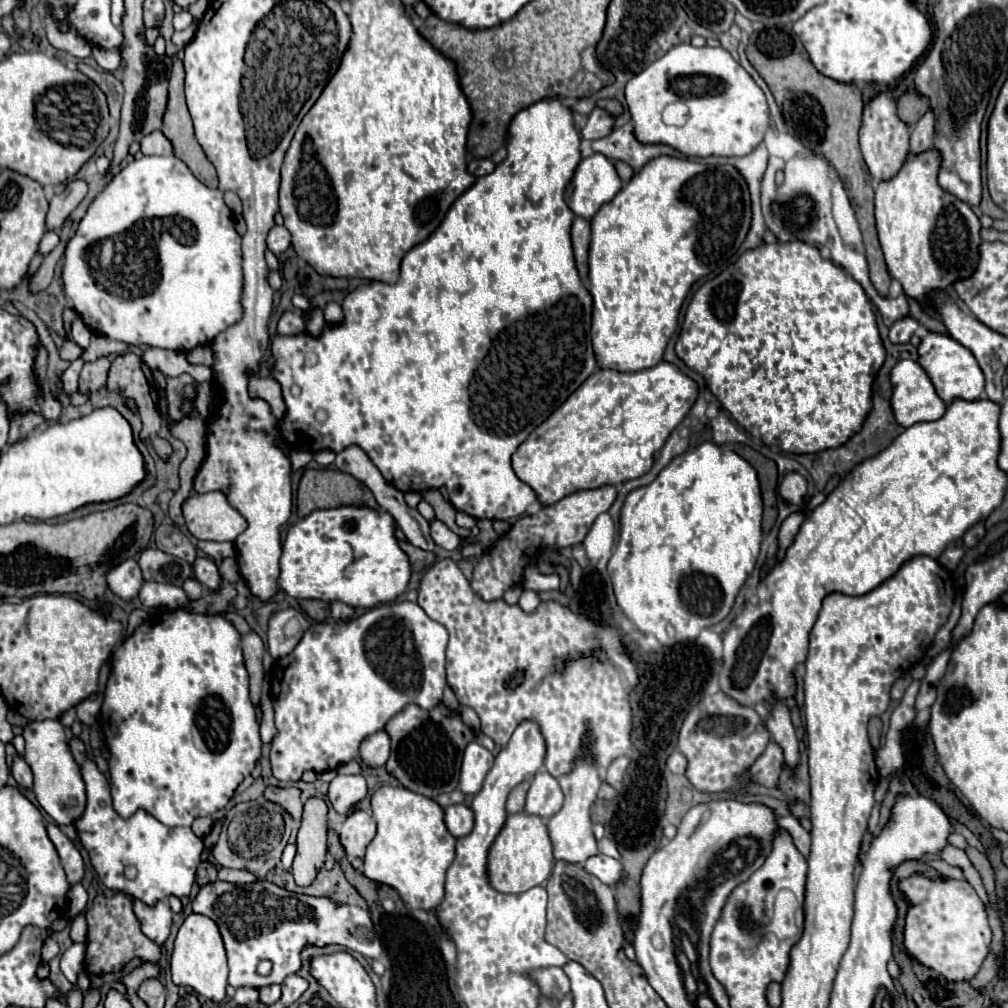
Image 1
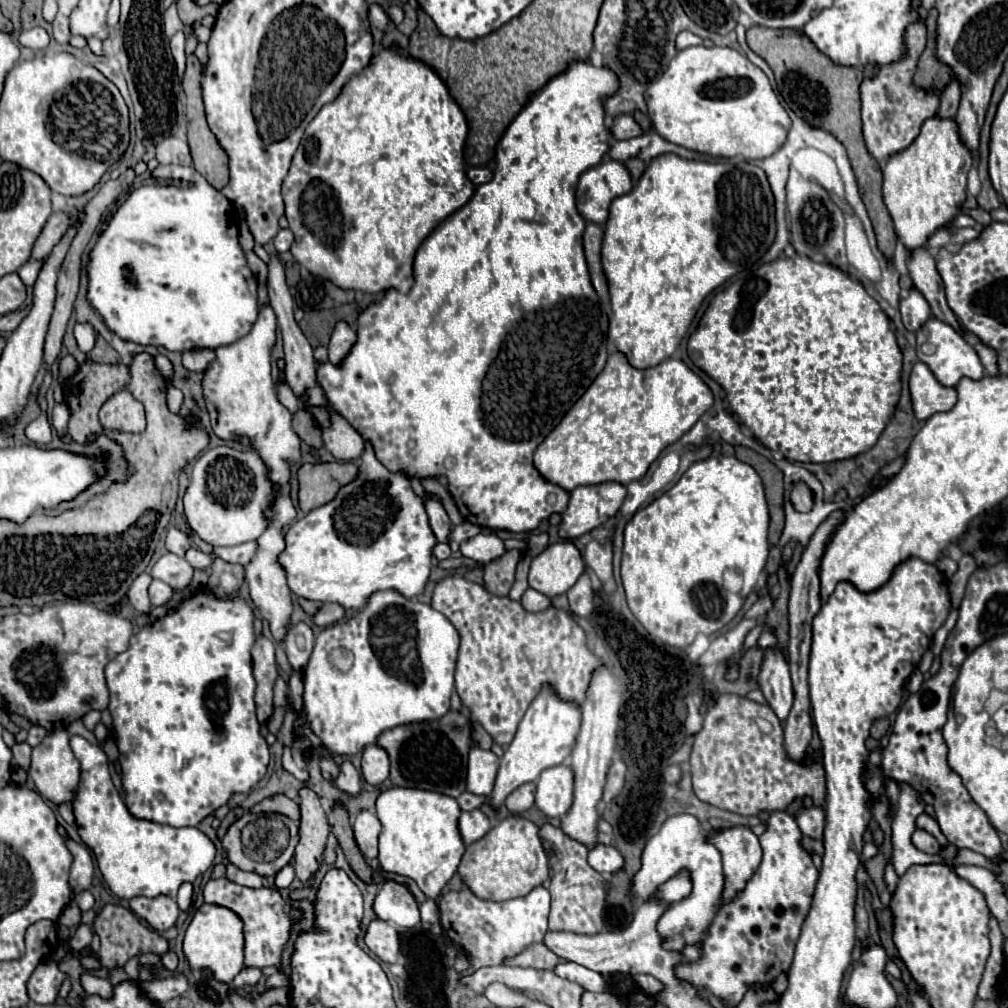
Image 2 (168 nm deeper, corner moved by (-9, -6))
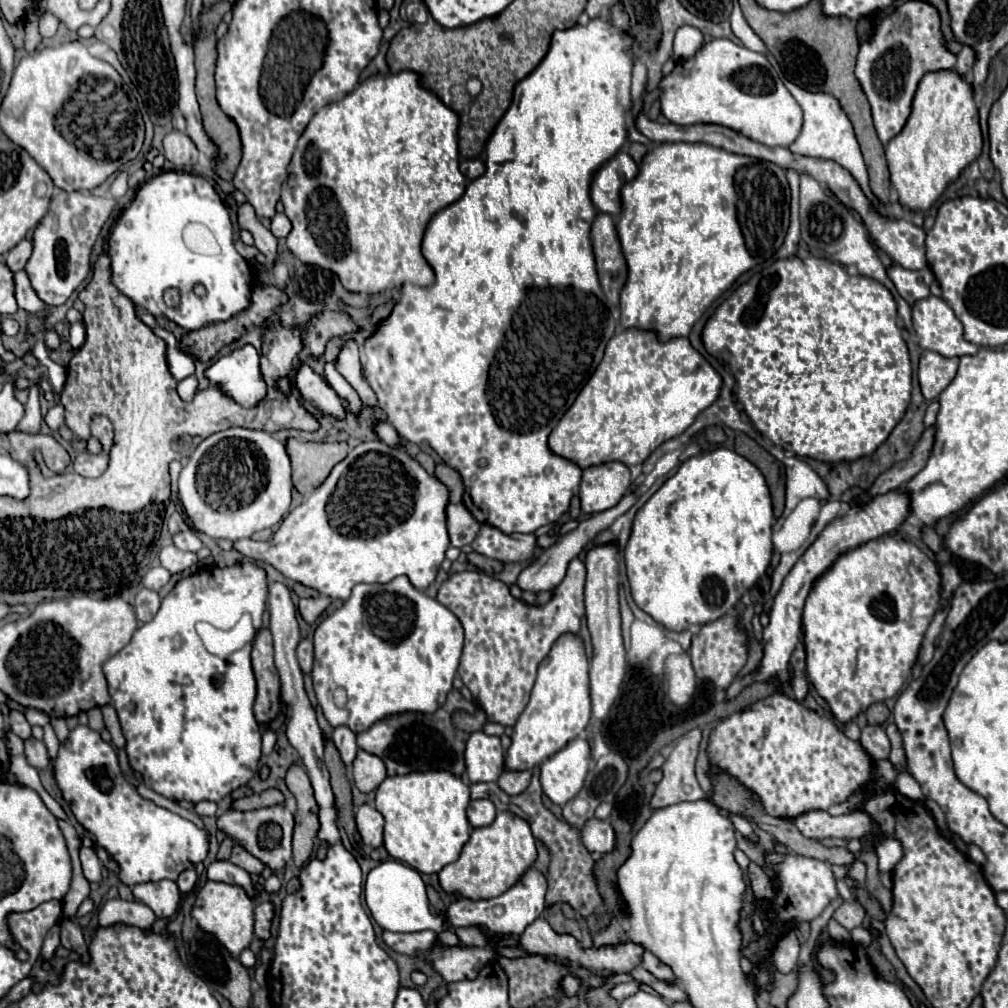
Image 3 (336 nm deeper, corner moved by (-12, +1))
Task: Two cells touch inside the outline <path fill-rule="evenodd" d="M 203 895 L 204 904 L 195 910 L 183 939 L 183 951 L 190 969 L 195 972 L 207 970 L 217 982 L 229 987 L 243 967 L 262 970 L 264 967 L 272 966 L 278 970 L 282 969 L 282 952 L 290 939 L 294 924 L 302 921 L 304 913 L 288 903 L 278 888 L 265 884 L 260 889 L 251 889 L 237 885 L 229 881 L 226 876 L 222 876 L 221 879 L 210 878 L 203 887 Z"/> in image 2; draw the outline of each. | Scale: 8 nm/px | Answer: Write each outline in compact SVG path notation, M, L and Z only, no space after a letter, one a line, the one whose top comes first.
M222 876L221 879L210 878L203 887L203 895L204 904L226 907L241 919L244 936L243 967L262 970L272 966L278 970L282 969L282 952L290 939L294 924L302 921L304 913L288 903L278 888L265 884L260 889L251 889L237 885L226 876Z
M203 904L195 910L193 919L185 932L183 951L188 967L195 972L207 970L217 982L231 987L234 977L244 966L244 936L241 919L226 907Z

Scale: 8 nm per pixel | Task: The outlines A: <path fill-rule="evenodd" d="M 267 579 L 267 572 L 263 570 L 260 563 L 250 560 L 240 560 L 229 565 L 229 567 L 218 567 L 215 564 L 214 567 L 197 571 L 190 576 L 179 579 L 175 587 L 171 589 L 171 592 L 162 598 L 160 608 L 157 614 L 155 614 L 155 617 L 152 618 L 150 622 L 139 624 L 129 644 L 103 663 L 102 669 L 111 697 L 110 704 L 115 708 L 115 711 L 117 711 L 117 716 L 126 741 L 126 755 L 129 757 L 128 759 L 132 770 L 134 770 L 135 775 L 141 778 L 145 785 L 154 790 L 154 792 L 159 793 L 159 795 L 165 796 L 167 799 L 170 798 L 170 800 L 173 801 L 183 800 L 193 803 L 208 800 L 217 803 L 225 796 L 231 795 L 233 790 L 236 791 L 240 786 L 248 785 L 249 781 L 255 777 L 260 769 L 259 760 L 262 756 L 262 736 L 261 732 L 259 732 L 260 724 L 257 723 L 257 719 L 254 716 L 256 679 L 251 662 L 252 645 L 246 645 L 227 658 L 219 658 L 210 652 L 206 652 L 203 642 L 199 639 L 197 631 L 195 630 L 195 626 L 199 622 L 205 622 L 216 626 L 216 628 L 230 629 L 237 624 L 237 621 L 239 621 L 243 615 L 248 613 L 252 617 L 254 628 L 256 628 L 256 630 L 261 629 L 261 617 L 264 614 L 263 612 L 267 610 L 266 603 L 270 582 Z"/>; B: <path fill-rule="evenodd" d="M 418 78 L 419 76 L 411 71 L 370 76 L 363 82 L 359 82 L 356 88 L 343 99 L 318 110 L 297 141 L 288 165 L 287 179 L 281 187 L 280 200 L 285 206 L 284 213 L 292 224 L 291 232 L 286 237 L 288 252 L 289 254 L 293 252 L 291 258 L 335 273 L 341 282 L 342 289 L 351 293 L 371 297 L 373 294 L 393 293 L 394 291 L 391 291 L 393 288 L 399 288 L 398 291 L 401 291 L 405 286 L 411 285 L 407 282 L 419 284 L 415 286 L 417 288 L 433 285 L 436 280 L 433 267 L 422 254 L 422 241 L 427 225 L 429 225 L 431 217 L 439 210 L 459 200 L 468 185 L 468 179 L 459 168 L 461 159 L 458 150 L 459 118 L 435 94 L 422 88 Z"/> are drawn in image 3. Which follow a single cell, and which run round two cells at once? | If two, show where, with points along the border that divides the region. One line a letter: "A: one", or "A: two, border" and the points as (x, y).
A: one
B: one

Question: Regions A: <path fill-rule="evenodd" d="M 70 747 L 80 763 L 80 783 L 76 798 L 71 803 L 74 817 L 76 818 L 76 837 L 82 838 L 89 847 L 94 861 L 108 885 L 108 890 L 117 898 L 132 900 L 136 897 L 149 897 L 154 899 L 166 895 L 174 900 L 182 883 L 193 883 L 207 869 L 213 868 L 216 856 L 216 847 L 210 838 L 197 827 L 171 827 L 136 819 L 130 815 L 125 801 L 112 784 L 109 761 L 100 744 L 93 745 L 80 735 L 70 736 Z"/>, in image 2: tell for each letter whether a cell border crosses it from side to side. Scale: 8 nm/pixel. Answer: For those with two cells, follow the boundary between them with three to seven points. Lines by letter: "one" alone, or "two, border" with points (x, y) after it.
A: one

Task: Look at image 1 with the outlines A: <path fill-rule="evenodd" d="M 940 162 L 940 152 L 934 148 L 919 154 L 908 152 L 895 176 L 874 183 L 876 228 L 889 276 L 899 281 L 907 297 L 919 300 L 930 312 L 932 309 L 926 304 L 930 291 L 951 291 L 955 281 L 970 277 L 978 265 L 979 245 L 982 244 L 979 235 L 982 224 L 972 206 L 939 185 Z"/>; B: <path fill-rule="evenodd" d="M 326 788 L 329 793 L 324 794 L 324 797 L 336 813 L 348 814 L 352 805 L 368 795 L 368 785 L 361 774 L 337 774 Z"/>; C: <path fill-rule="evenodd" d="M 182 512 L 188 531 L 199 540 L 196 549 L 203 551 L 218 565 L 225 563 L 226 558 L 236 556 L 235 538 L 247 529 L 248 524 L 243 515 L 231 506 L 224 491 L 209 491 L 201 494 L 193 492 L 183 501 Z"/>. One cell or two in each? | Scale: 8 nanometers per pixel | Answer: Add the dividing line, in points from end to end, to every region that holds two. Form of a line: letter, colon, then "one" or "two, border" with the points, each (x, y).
A: one
B: one
C: two, border (199, 540), (216, 541), (233, 542)

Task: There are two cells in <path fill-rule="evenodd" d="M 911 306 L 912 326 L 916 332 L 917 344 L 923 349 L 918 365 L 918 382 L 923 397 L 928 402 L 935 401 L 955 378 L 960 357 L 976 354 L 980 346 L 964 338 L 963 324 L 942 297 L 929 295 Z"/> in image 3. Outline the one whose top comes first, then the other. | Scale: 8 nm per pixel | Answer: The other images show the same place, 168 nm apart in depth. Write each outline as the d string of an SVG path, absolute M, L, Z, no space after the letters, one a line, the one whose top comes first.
M929 295L911 305L912 326L916 332L917 344L921 349L934 350L947 358L976 354L980 346L966 340L963 324L957 319L951 306L940 296Z
M923 350L918 365L918 382L923 397L935 401L955 378L960 357L947 358L934 350Z

